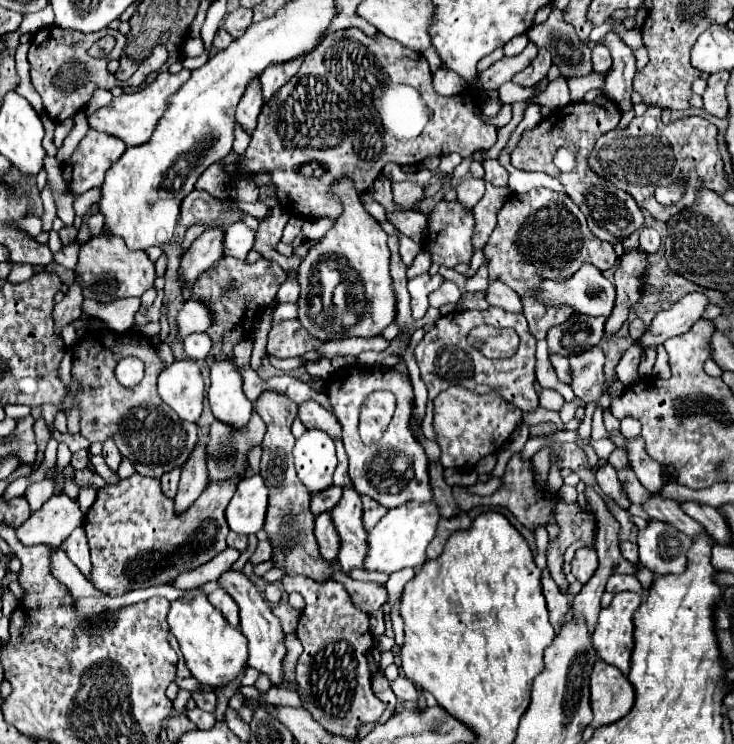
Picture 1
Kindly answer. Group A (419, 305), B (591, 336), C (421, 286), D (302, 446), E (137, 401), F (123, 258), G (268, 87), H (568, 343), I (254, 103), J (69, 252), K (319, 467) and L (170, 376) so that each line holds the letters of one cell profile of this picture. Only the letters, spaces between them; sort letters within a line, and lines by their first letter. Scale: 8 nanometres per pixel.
A C
B H
D K
E
F
G
I
J
L

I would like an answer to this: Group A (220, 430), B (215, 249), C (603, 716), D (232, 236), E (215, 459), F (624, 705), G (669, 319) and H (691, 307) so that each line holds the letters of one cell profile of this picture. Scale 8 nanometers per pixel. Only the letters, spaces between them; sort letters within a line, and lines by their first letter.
A E
B
C F
D
G H

